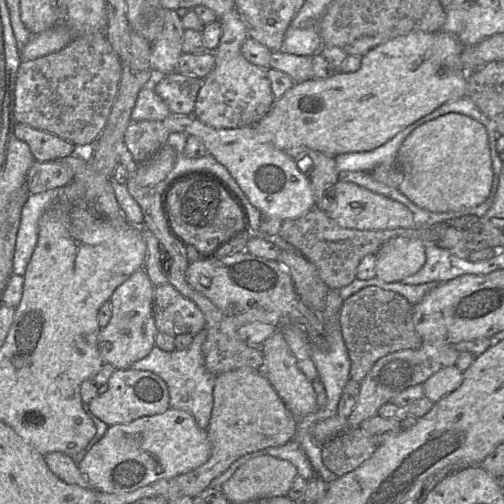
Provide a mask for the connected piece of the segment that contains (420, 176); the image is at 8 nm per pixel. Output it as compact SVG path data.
M448 113L414 129L396 156L402 175L398 190L416 206L442 213L479 206L489 196L493 169L485 127L475 119Z

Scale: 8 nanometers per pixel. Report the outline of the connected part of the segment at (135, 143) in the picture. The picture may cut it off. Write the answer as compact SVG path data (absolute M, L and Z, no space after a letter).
M131 120L123 140L133 159L140 164L166 144L168 135L169 131L163 125L163 121Z

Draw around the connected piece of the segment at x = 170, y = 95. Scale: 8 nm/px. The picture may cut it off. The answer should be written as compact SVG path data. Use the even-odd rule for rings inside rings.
M173 71L156 76L154 91L165 101L171 113L193 115L203 79Z

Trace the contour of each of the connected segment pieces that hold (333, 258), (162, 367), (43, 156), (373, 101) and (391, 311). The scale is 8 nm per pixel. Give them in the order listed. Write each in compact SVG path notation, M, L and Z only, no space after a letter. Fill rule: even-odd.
M313 208L301 217L282 221L278 235L315 266L320 279L329 290L339 290L356 279L361 260L368 254L375 254L387 241L398 237L423 240L426 231L416 227L377 231L343 228L318 208Z
M203 329L193 336L192 343L183 350L166 352L154 346L147 356L134 362L130 367L131 370L149 371L161 377L168 387L170 408L190 413L202 429L207 429L209 425L216 381L216 376L204 365L201 346L205 337L206 333Z
M16 123L14 135L28 144L35 161L55 161L78 154L78 148L72 142L27 124Z
M443 30L435 32L417 31L395 37L362 55L361 67L355 72L338 72L326 79L310 79L295 83L283 96L275 99L270 111L259 122L252 126L255 127L260 136L267 138L276 148L287 153L292 159L305 149L317 150L331 157L342 153L371 151L383 145L406 127L428 115L444 103L466 96L468 75L464 72L464 66L461 61L463 47L464 45L454 34Z
M365 287L343 301L337 315L349 359L349 379L361 383L380 358L405 349L417 349L422 338L413 324L413 305L402 295L379 287Z

